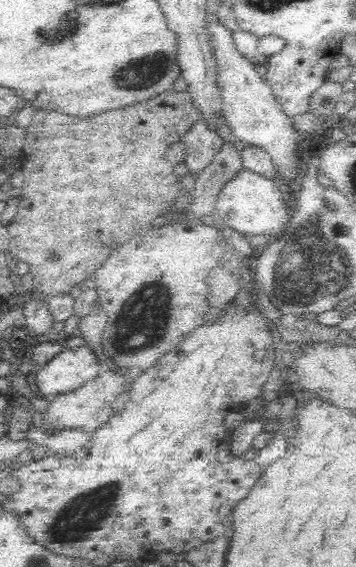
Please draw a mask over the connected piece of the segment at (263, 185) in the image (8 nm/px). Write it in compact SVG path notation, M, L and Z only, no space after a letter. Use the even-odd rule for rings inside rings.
M241 168L233 174L226 184L221 186L215 204L216 217L227 227L246 236L267 234L278 237L287 228L290 210L286 207L282 193L278 189L278 180Z

